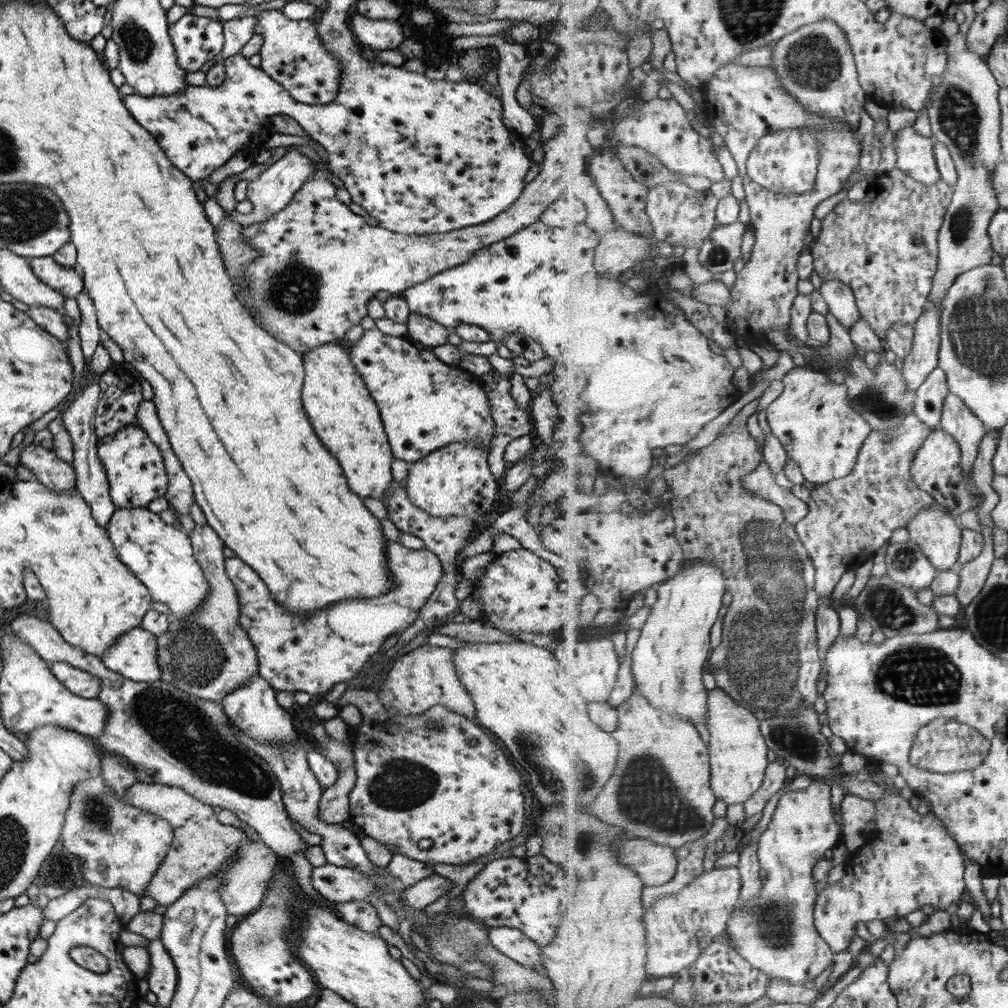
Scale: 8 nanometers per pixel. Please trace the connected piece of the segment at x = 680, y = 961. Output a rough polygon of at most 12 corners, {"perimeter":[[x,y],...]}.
{"perimeter":[[736,867],[646,911],[650,977],[677,976],[725,933]]}

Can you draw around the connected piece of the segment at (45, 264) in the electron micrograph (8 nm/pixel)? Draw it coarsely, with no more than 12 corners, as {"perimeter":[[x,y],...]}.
{"perimeter":[[51,257],[28,260],[32,273],[64,298],[83,289],[72,267]]}

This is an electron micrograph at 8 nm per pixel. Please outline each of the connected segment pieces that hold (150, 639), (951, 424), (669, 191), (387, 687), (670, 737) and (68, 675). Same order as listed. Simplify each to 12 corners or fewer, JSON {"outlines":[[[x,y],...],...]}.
{"outlines":[[[136,626],[99,659],[127,680],[160,675],[156,636]],[[949,394],[940,427],[962,450],[972,476],[989,430],[959,396]],[[650,187],[654,238],[696,247],[719,226],[711,191]],[[423,644],[375,688],[402,716],[440,704],[474,718],[452,650]],[[637,689],[591,810],[675,850],[715,826],[710,750]],[[47,662],[69,692],[95,699],[101,683],[70,664]]]}

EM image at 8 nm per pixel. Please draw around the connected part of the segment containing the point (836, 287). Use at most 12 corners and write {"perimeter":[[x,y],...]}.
{"perimeter":[[842,280],[819,288],[829,313],[844,327],[862,318],[854,290]]}

